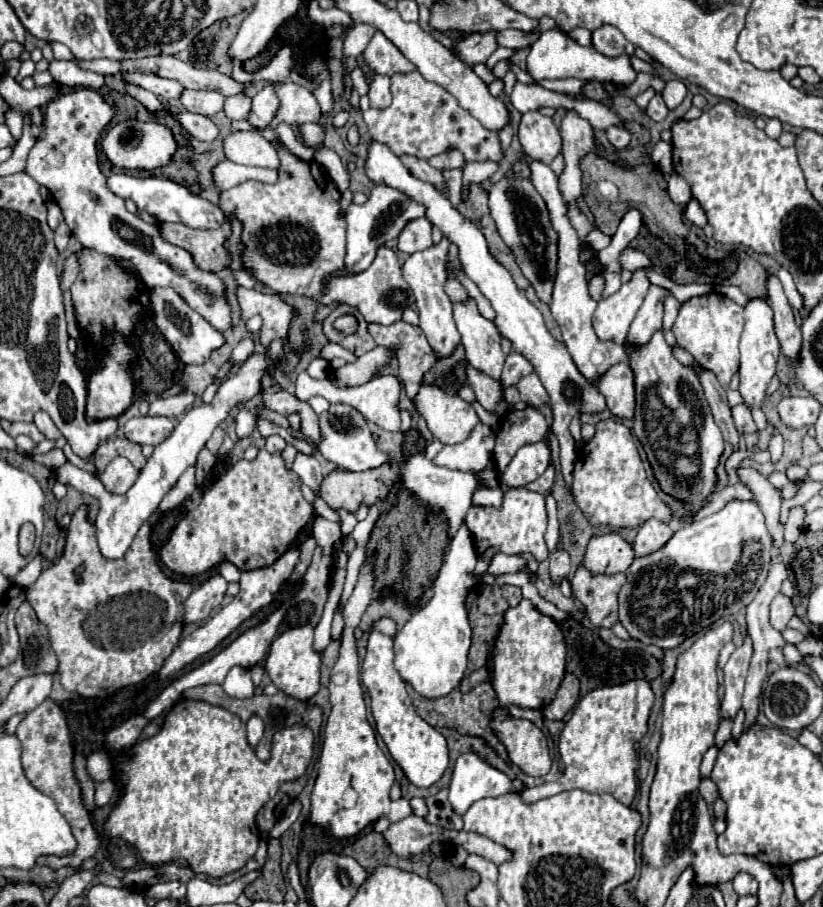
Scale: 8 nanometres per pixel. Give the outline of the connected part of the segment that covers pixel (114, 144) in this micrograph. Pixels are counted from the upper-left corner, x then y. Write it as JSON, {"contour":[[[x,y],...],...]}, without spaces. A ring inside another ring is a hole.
{"contour":[[[136,120],[118,122],[108,130],[108,134],[102,140],[102,150],[106,152],[108,160],[114,166],[126,170],[154,170],[154,168],[168,166],[172,162],[176,148],[178,142],[172,130],[158,122],[136,122]]]}

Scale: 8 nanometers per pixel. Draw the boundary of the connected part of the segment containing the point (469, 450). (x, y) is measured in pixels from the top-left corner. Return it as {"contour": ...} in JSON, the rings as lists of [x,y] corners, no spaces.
{"contour":[[[478,424],[466,442],[444,446],[432,462],[452,470],[478,472],[484,470],[486,464],[492,460],[492,452],[494,452],[494,432],[488,426]]]}

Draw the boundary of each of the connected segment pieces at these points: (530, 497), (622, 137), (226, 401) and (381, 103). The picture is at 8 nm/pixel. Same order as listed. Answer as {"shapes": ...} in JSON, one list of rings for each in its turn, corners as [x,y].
{"shapes":[[[[510,488],[504,492],[504,500],[500,508],[492,506],[478,506],[472,504],[464,524],[468,526],[476,552],[484,560],[492,560],[494,554],[522,554],[528,552],[534,556],[536,562],[544,562],[548,558],[548,548],[544,542],[546,532],[546,508],[544,508],[544,496],[538,492],[532,492],[528,488]]],[[[618,126],[608,128],[606,134],[608,134],[610,144],[612,144],[612,146],[618,151],[627,148],[631,140],[630,133],[625,128],[618,128]]],[[[272,340],[268,350],[262,354],[252,354],[240,368],[236,374],[232,374],[230,378],[226,378],[214,400],[210,404],[202,404],[196,408],[190,408],[182,420],[178,420],[172,436],[168,440],[164,440],[162,444],[158,444],[154,448],[152,458],[146,462],[146,466],[140,470],[140,476],[136,480],[136,484],[124,494],[124,496],[116,496],[104,490],[104,486],[96,480],[96,476],[92,472],[80,470],[74,464],[66,462],[56,470],[58,482],[72,486],[88,496],[94,496],[100,500],[100,512],[96,516],[96,538],[98,538],[98,548],[100,554],[108,560],[118,560],[126,554],[126,550],[130,548],[136,532],[140,530],[140,526],[152,516],[152,512],[158,508],[160,500],[164,498],[164,494],[178,482],[178,478],[182,476],[182,472],[192,466],[196,462],[198,452],[204,448],[204,444],[208,442],[208,438],[212,436],[212,432],[228,418],[230,410],[238,404],[244,404],[248,400],[252,400],[256,394],[262,392],[262,378],[268,374],[268,368],[276,368],[276,364],[280,362],[280,358],[284,356],[284,340]]],[[[362,64],[362,70],[372,74],[372,84],[370,84],[370,106],[372,108],[386,108],[392,102],[392,94],[390,94],[390,78],[388,76],[376,76],[366,64]]]]}

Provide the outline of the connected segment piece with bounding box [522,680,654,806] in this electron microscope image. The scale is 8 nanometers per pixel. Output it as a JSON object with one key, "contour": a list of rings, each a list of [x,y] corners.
{"contour":[[[632,680],[612,688],[598,688],[588,692],[574,708],[572,718],[560,734],[560,756],[564,774],[556,782],[546,782],[522,792],[524,804],[534,804],[542,798],[564,790],[586,790],[592,794],[610,794],[618,802],[630,806],[636,796],[636,750],[634,744],[648,730],[648,714],[654,704],[654,692],[648,680]]]}

